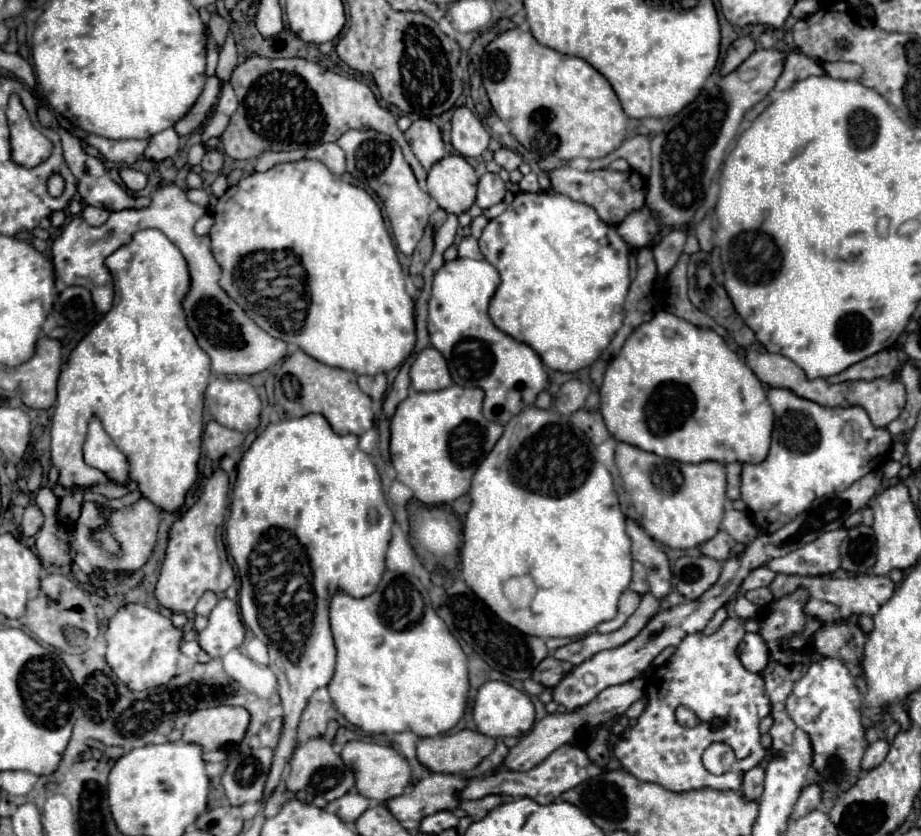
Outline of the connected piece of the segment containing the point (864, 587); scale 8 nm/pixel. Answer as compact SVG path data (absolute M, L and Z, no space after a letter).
M776 574L774 582L770 584L770 592L774 594L774 600L792 594L798 588L808 590L808 600L804 604L804 614L808 618L816 618L824 624L828 622L840 622L846 620L852 614L866 614L866 616L876 616L880 606L892 596L894 592L894 582L888 576L854 576L854 578L832 578L832 576L816 576L816 578L806 578L806 576L788 576L788 574Z

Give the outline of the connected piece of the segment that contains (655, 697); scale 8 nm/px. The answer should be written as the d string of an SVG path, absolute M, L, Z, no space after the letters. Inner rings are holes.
M726 618L712 636L702 632L688 634L670 660L646 678L648 706L636 726L630 728L626 738L622 738L614 748L614 756L622 762L624 770L634 774L638 780L660 784L672 792L686 792L704 786L714 790L738 790L742 786L744 772L758 766L766 756L758 724L770 714L770 700L762 674L748 672L736 654L744 632L740 620ZM680 704L688 706L696 714L696 728L684 728L676 722L674 710ZM714 720L722 722L716 730L712 728ZM712 742L724 742L734 750L734 770L714 776L702 766L702 752Z

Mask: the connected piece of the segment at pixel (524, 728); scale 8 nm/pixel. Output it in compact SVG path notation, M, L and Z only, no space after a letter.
M492 680L482 684L478 690L474 702L474 722L478 730L490 738L506 738L506 736L522 738L534 724L534 704L522 690L516 690L506 682Z

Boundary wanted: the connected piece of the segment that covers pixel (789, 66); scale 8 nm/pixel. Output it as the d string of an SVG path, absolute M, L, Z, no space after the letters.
M778 40L776 46L788 54L784 72L778 78L778 82L776 82L776 90L788 90L796 80L804 80L808 76L824 76L826 74L824 68L816 60L812 60L812 58L808 58L804 54L792 52L782 40Z

